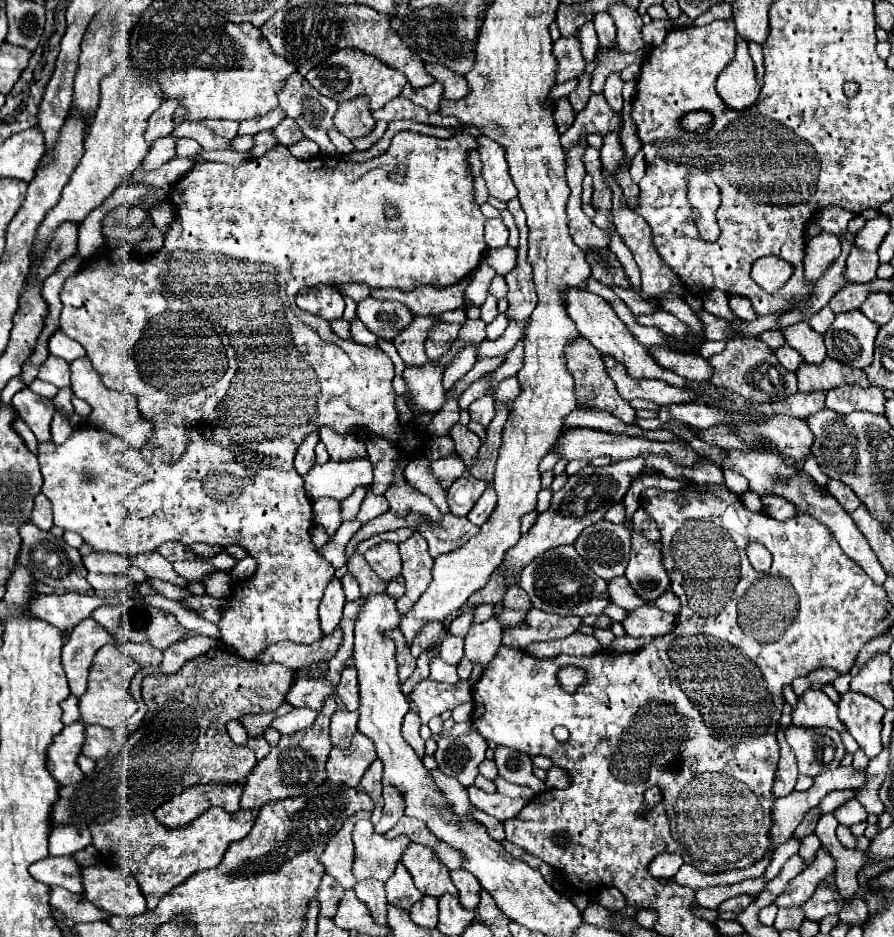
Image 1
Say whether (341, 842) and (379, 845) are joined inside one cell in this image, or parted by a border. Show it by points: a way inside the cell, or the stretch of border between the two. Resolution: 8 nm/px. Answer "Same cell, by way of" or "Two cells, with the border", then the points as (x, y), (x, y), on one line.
Two cells, with the border (356, 883), (356, 876), (352, 873), (352, 865), (354, 860), (354, 842), (352, 839), (352, 831), (354, 825), (357, 823), (357, 820), (367, 818)

